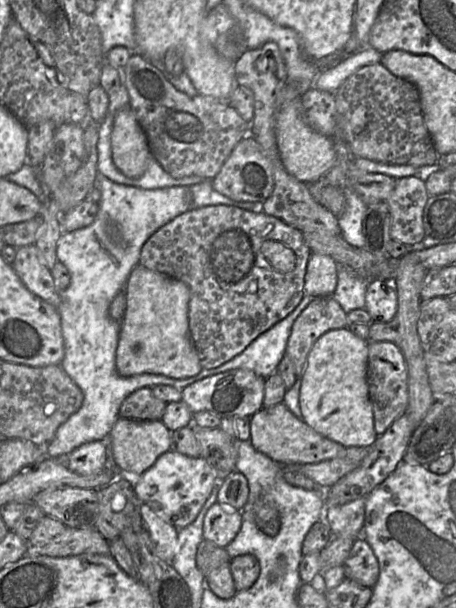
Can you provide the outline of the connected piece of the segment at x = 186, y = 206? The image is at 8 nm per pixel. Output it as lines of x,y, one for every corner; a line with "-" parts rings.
123,74
121,87
108,95
110,100
109,107
105,118
99,124
99,139
97,143
97,187
101,191
97,216
94,222
87,227
72,232
64,232
58,240
56,250
57,260
65,265
70,274
69,286
64,290
59,290
61,292
58,311
61,317
64,339
64,357
60,363
60,367
79,386
84,395
80,409
59,426
53,440
44,448
46,457
64,459
64,461
73,450
82,444
95,440
105,440
119,418
119,409
123,400
135,390
143,387
153,387
159,384
173,386
176,389
182,390
196,381
225,372
224,370
220,371
220,368
216,370
213,370
213,368
202,369
197,375
183,379
151,373
126,377
118,374
115,365
115,355
121,322
111,317
109,308
113,299
125,285
130,272
139,264
140,252
144,243
153,233
175,217
205,206
227,205
253,212
263,212
263,203
261,202
235,201
220,194
214,190
211,182
212,179
204,179
196,175
174,178
155,159
150,161
148,168
142,176
138,178
125,176
115,166
111,149
111,133
116,113
120,109
130,106

